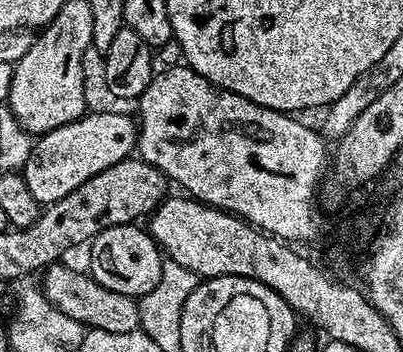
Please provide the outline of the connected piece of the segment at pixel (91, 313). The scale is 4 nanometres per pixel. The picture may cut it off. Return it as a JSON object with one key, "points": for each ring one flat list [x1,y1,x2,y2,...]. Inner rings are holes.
{"points":[[55,263,43,270,42,290,50,305,89,330,134,332,140,329,137,298,110,291,110,287,102,287,102,283,95,281,87,272,79,273,64,264]]}

